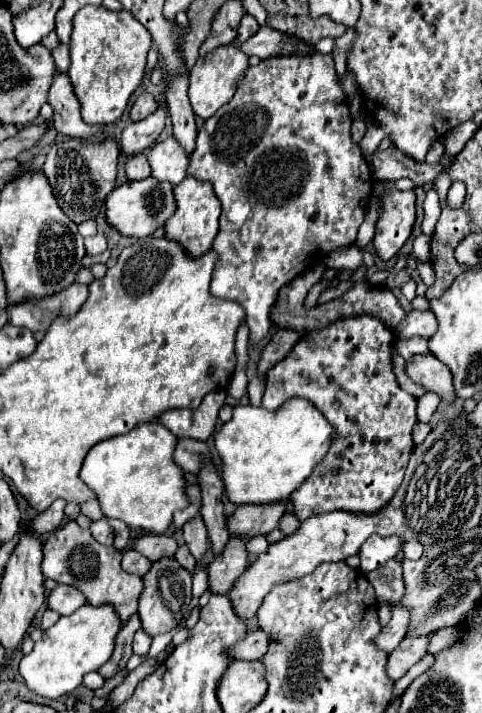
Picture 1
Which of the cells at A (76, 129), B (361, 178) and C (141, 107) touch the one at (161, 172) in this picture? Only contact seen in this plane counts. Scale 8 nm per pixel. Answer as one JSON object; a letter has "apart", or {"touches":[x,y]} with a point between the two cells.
{"A":"apart","B":{"touches":[188,167]},"C":"apart"}

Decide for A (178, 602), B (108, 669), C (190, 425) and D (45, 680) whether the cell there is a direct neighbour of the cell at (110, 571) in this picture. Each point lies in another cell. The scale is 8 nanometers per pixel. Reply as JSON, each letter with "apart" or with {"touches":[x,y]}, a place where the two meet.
{"A":{"touches":[140,595]},"B":{"touches":[129,618]},"C":"apart","D":{"touches":[106,604]}}

